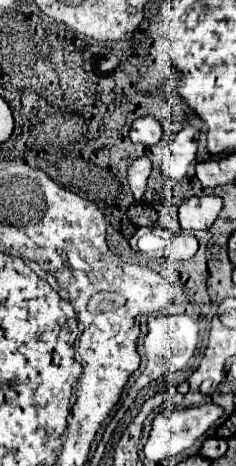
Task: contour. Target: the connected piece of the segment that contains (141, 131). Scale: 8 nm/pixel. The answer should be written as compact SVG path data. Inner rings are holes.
M140 117L132 123L130 141L142 145L156 145L164 137L164 127L154 117Z

